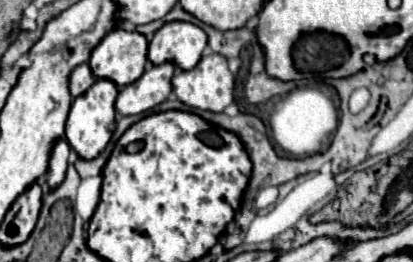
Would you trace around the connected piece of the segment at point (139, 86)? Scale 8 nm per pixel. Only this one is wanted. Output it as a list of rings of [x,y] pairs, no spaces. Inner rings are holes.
[[[162,63],[162,65],[148,65],[144,75],[120,89],[120,95],[116,99],[116,109],[122,115],[138,115],[144,113],[170,95],[170,79],[174,75],[174,65],[172,63]]]

